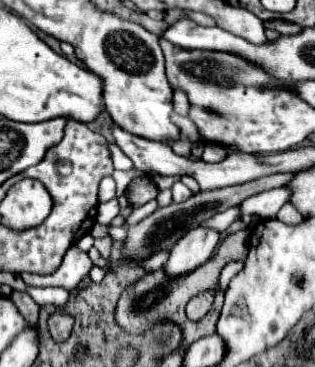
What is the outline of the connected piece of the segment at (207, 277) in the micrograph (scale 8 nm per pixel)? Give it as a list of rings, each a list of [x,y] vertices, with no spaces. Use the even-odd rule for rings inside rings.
[[[240,230],[236,234],[230,234],[218,248],[216,256],[212,256],[204,266],[198,266],[196,270],[188,272],[188,274],[182,274],[182,276],[174,276],[170,278],[164,270],[156,270],[156,272],[150,272],[146,278],[138,280],[132,288],[128,286],[124,292],[122,292],[122,298],[116,306],[116,322],[130,334],[136,334],[138,332],[138,324],[156,324],[160,320],[176,320],[182,330],[184,330],[184,348],[188,348],[194,340],[202,338],[202,336],[208,336],[208,334],[214,334],[216,332],[216,322],[218,322],[218,316],[220,316],[220,310],[222,310],[222,302],[224,302],[224,292],[220,290],[220,284],[218,284],[218,276],[220,276],[220,270],[232,262],[232,260],[242,260],[246,258],[248,254],[248,232],[246,230]],[[206,290],[216,290],[216,300],[214,300],[214,314],[206,314],[202,320],[198,322],[192,322],[186,318],[184,314],[184,308],[188,304],[188,300],[192,300],[196,294],[202,294]]]

